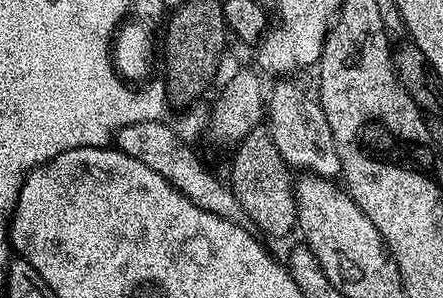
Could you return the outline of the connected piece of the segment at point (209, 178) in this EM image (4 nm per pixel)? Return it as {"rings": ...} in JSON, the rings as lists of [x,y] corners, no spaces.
{"rings":[[[140,118],[131,125],[125,125],[116,133],[114,146],[125,152],[129,157],[137,157],[141,165],[149,165],[153,173],[161,173],[165,181],[177,188],[180,193],[187,195],[201,209],[213,213],[217,217],[225,217],[225,221],[243,223],[245,216],[237,197],[231,192],[230,186],[225,185],[199,160],[199,155],[194,151],[192,144],[179,134],[174,126],[167,121],[154,119],[147,121]]]}

